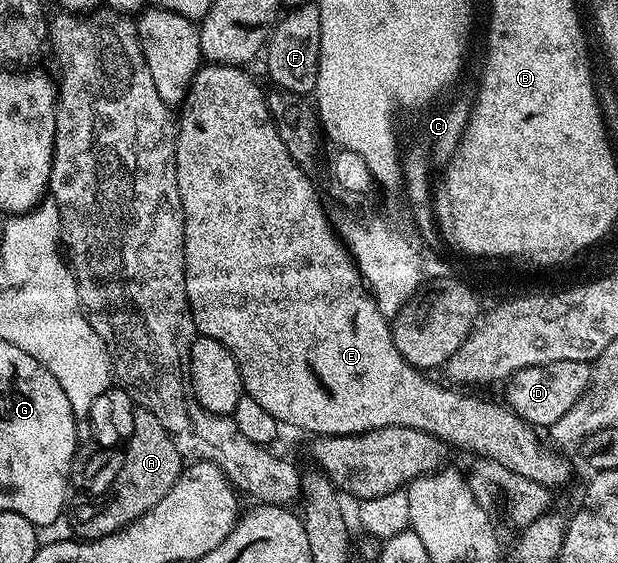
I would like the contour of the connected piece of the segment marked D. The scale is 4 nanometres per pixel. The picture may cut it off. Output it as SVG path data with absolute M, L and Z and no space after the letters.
M564 360L554 364L540 364L514 372L504 385L504 403L520 420L536 426L541 430L548 430L552 424L559 422L575 402L579 402L581 395L589 389L593 380L592 367L583 360Z

